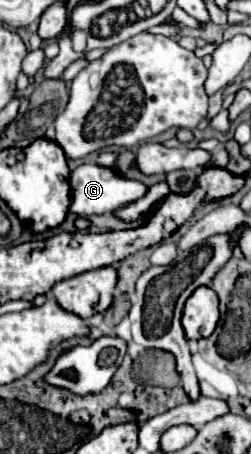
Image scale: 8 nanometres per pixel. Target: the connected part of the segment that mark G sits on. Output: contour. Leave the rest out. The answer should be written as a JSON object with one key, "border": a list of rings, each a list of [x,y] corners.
{"border":[[[90,162],[90,164],[78,166],[70,174],[70,192],[72,192],[70,194],[72,200],[70,200],[68,210],[78,214],[78,216],[90,218],[90,216],[100,216],[100,214],[114,212],[114,210],[122,208],[124,204],[142,198],[148,192],[148,186],[144,186],[142,182],[124,178],[120,172],[116,172],[112,168],[102,168],[102,166],[94,164],[94,162]]]}

